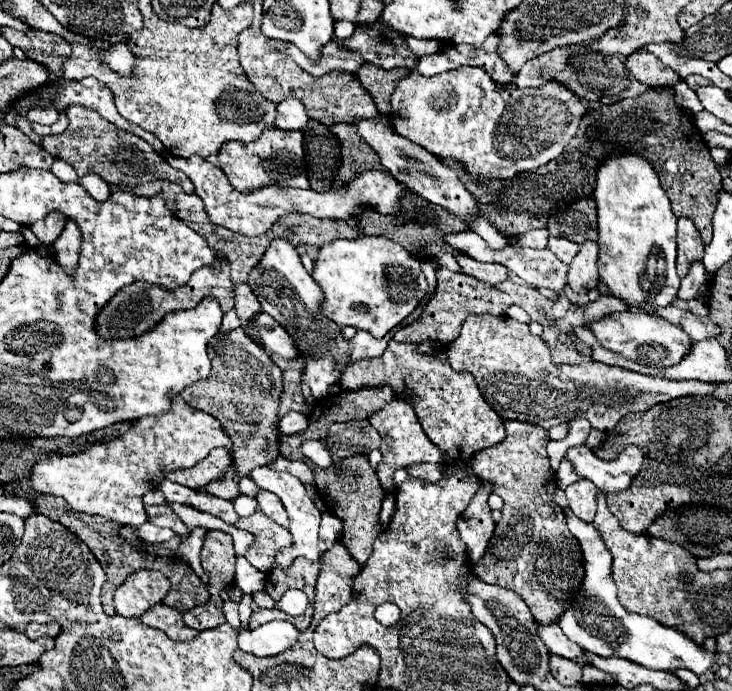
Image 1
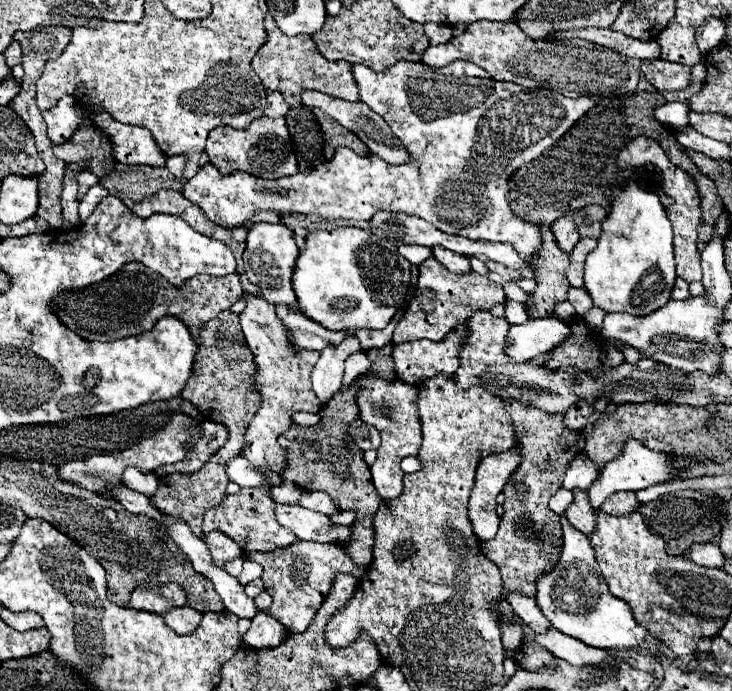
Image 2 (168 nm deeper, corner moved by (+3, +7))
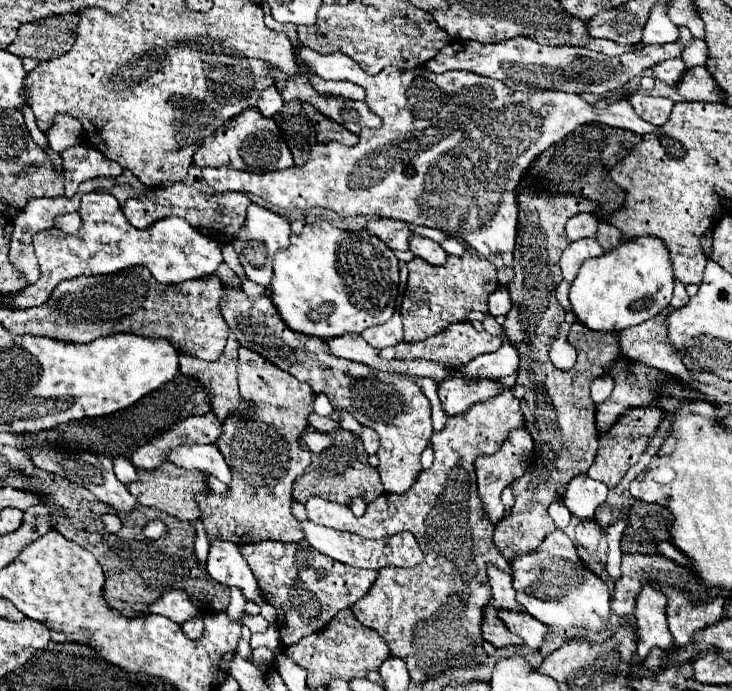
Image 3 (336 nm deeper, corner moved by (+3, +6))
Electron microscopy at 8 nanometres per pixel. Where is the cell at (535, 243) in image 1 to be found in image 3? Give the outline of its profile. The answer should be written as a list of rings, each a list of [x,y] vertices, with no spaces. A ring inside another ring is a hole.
[[[305,45],[297,49],[297,59],[301,65],[321,79],[331,81],[351,81],[367,91],[367,105],[375,115],[381,117],[383,125],[379,129],[363,129],[359,143],[355,147],[345,147],[339,141],[317,143],[309,149],[305,165],[271,171],[271,173],[249,173],[235,167],[205,167],[203,179],[217,193],[229,191],[249,191],[279,209],[311,209],[323,207],[339,215],[373,215],[399,219],[409,225],[425,225],[441,229],[451,237],[459,237],[471,245],[477,253],[489,257],[495,253],[511,253],[515,245],[517,231],[517,199],[515,187],[521,181],[527,167],[553,143],[561,141],[565,135],[573,133],[585,123],[603,123],[611,127],[621,127],[635,131],[639,135],[657,131],[659,127],[643,121],[629,101],[617,101],[603,109],[589,105],[575,93],[563,91],[513,91],[501,81],[489,77],[479,77],[477,73],[449,71],[443,75],[429,73],[425,67],[417,69],[397,69],[385,67],[377,75],[365,73],[357,61],[349,55],[317,53]]]

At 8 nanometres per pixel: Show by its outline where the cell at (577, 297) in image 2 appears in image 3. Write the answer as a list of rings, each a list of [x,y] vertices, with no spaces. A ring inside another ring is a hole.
[[[561,281],[561,283],[559,283],[559,287],[557,287],[557,301],[559,301],[559,305],[561,305],[565,311],[571,309],[571,307],[569,307],[569,283],[567,283],[567,281]]]

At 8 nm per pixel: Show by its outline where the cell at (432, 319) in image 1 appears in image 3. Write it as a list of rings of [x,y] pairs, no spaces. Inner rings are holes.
[[[465,247],[461,257],[449,255],[445,265],[429,265],[419,257],[407,263],[409,281],[403,293],[401,317],[405,327],[405,341],[423,341],[445,331],[451,323],[465,319],[467,311],[487,311],[487,297],[499,287],[497,269],[487,259]]]

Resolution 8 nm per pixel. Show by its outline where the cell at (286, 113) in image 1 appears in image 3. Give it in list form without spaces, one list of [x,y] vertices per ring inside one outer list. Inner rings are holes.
[[[275,85],[267,87],[265,91],[259,93],[259,101],[257,101],[257,109],[265,115],[265,117],[273,117],[275,113],[279,113],[283,107],[283,99],[277,91]]]

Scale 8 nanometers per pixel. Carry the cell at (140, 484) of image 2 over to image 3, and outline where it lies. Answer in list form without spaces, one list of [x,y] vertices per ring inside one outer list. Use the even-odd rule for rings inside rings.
[[[117,457],[117,459],[113,459],[113,469],[115,469],[115,475],[117,475],[117,479],[121,481],[121,483],[129,483],[129,481],[135,481],[135,477],[137,477],[137,469],[125,459],[125,457]]]

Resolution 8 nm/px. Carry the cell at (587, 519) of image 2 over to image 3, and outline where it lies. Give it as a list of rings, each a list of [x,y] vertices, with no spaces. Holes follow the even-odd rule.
[[[579,523],[575,527],[575,539],[577,539],[577,543],[581,547],[585,547],[589,553],[597,551],[599,537],[601,537],[601,531],[599,531],[597,523]]]

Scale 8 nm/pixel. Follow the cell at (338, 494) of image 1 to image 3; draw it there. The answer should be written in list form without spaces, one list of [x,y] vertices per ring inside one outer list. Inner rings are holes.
[[[337,429],[337,433],[331,433],[331,439],[331,449],[315,455],[305,473],[293,483],[293,499],[303,505],[309,497],[321,497],[339,505],[349,505],[353,497],[365,497],[369,503],[377,499],[385,489],[381,487],[377,469],[367,463],[369,455],[365,453],[361,439],[345,429]]]

